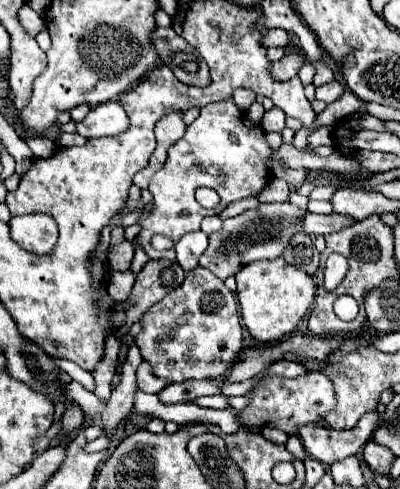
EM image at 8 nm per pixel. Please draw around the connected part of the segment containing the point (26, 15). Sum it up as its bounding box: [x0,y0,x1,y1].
[19,5,45,37]

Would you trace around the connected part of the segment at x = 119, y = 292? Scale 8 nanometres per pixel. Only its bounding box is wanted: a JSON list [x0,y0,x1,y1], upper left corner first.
[107,271,135,301]

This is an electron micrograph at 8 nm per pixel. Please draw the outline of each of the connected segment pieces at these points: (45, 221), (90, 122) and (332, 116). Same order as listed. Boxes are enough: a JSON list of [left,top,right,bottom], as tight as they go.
[[11,215,57,255],[77,101,129,139],[317,91,361,125]]

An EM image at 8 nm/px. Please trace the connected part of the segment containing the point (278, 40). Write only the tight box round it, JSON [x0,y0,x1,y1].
[261,29,289,47]

